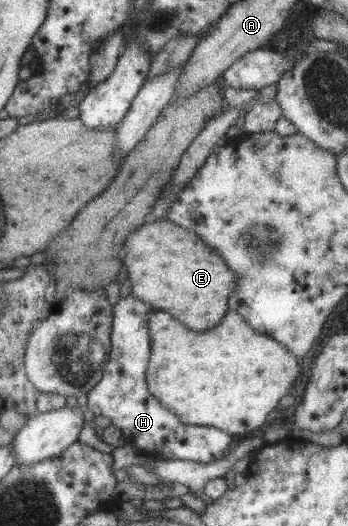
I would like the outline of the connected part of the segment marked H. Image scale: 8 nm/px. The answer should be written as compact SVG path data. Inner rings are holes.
M131 295L112 306L110 354L107 356L101 379L87 393L86 407L93 416L106 416L110 424L121 430L125 444L155 454L167 460L191 460L207 464L224 457L232 445L232 436L220 429L183 424L163 407L148 391L144 373L150 358L148 319L156 310Z

